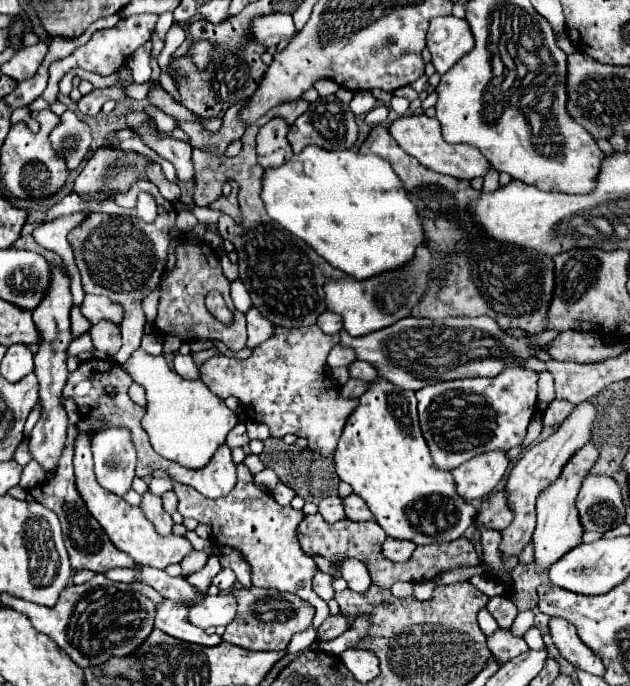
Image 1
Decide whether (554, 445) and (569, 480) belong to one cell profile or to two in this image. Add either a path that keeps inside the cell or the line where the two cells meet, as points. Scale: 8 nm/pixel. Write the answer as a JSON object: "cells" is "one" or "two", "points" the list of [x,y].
{"cells":"two","points":[[532,543],[532,535],[536,528],[536,503],[539,494],[557,480],[565,464],[589,442]]}

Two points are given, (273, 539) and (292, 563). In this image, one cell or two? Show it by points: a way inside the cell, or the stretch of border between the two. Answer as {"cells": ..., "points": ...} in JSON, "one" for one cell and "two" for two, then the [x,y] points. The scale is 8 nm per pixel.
{"cells":"one","points":[[285,546]]}

